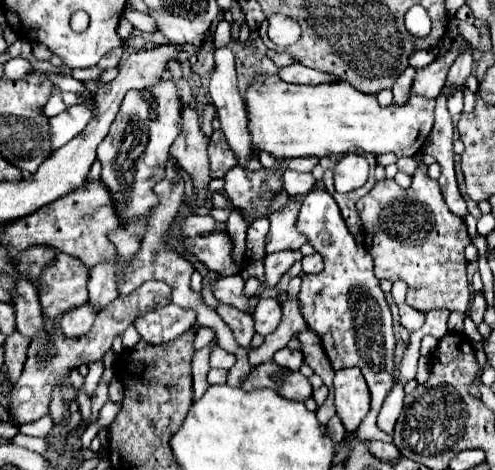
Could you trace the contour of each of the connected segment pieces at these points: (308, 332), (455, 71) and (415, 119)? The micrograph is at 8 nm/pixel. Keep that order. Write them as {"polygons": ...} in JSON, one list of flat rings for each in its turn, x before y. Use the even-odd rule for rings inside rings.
{"polygons":[[[305,328,305,330,301,330,301,332,297,334,297,338,299,338,299,342,301,342,301,352,303,352,303,356,305,356,305,362,313,368,313,372,315,372,317,376,320,376,324,385,332,388,333,372,335,372,335,370,331,368,325,352,323,352,323,348,321,348,319,336,317,336,311,328]],[[463,44,461,52,457,54,451,70,449,70,449,76,447,76,447,84,443,88,441,94,449,94,449,86,461,86,465,84,465,78,471,74,471,66,473,66,473,56,471,56,471,46,469,44]],[[257,76,251,86,247,88,247,116,249,116,249,130,253,148,261,148,275,158,297,158,297,156,335,156,347,154,349,150,357,150,363,154,381,156,393,152,399,156,413,156,417,154,431,128,433,128,433,108,435,100,421,100,421,96,409,98,405,104,391,104,387,108,379,106,373,94,357,92,347,82,333,82,333,84,319,84,319,86,295,86,283,82,279,76]]]}

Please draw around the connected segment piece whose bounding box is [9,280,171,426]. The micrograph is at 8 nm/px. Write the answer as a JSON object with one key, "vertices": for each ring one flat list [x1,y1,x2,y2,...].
{"vertices":[[147,280,137,290,133,290,127,296,115,298,109,304,109,308,99,312,93,328,89,330,89,336,85,336,81,340,67,340,67,336,49,334,47,338,31,340,23,374,21,374,19,382,13,386,13,390,11,390,9,416,13,418,13,424,21,426,21,424,29,424,29,422,35,422,35,420,43,418,49,412,49,396,51,396,51,388,53,388,55,382,61,382,69,374,69,370,77,368,79,364,89,364,89,362,95,362,95,360,103,358,103,354,111,348,113,340,117,336,121,336,125,332,125,328,137,316,143,316,149,310,163,308,169,302,171,302,171,288,165,286,165,282]]}

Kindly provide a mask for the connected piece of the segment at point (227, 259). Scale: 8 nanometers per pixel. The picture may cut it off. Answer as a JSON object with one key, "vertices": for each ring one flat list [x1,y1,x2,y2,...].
{"vertices":[[211,232,209,236,187,238,185,248,217,274,229,276,239,272,239,268,231,262,231,238,225,232]]}

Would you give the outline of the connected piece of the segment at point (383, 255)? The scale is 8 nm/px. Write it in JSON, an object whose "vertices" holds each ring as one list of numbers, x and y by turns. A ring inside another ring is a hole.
{"vertices":[[419,166,413,184,409,190,401,190,397,182,383,180,373,186,363,198,357,200,357,212,365,230,365,248,373,256,375,274,387,280,405,280,409,286,407,304,416,310,429,312,447,308,451,312,467,312,469,306,469,286,467,286,467,264,465,264,465,246,471,242,463,218,455,216,439,190,435,180,427,178,427,166]]}

